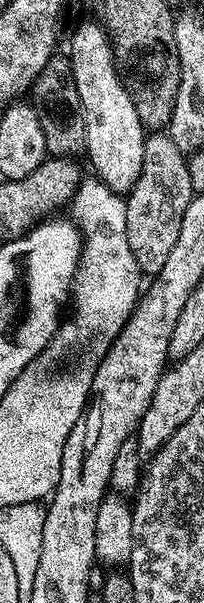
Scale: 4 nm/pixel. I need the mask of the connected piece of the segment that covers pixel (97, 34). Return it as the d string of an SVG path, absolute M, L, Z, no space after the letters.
M83 22L76 28L69 49L71 74L77 80L77 92L87 114L85 154L91 157L91 166L96 170L92 171L112 190L127 192L141 176L145 127L135 107L134 93L115 67L116 51L108 31L104 30L95 22Z

